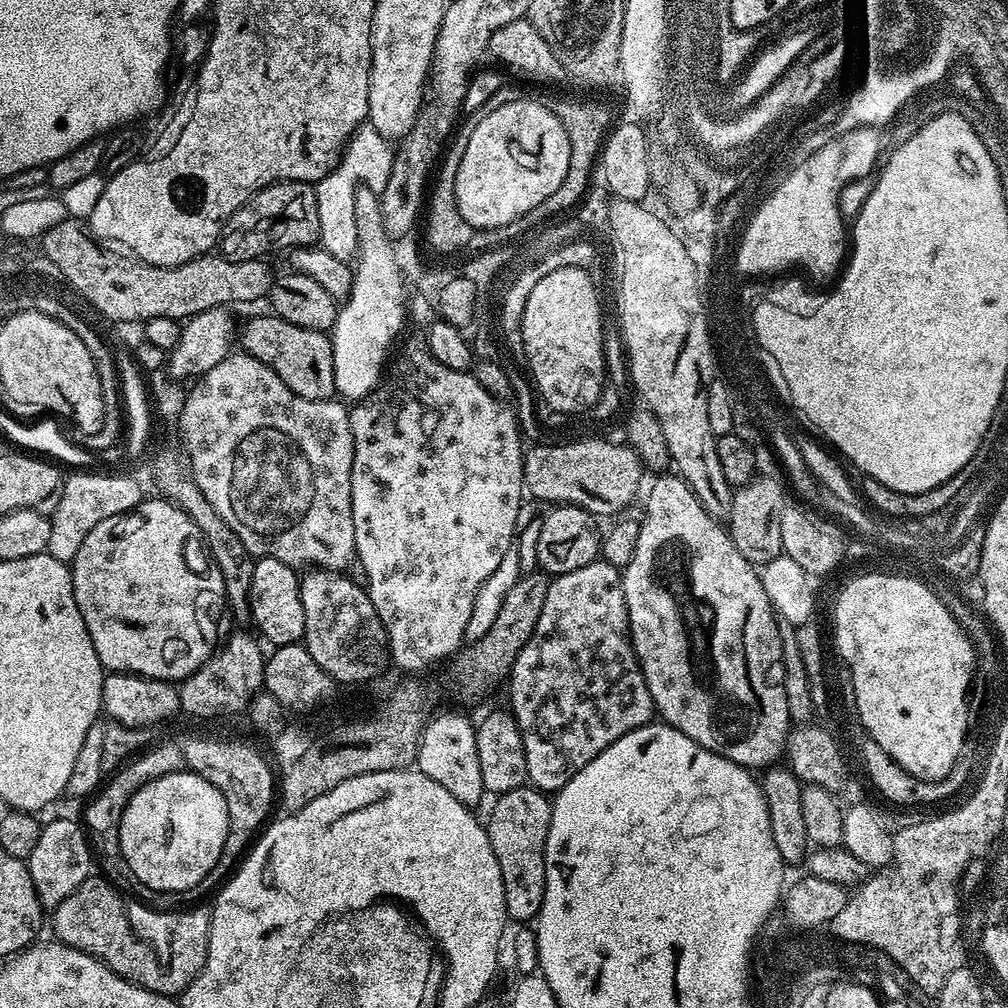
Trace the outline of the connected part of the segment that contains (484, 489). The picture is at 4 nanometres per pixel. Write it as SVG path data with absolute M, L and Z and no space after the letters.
M423 335L412 336L403 341L404 349L400 357L391 361L386 375L372 393L359 401L349 411L350 430L354 442L354 462L350 474L352 487L352 513L354 514L354 538L356 539L356 560L365 567L369 579L368 597L374 602L374 610L378 610L378 618L382 618L382 626L388 635L388 650L393 665L405 668L408 674L420 674L423 668L436 664L439 660L447 661L456 655L465 643L466 622L470 622L470 610L474 610L474 598L478 594L480 584L494 574L498 562L502 562L502 554L514 547L518 536L518 521L522 511L520 499L525 499L524 487L524 453L525 445L520 445L522 433L515 411L505 401L499 400L482 382L478 382L471 371L459 372L450 370L450 366L442 366L438 358L434 358L428 349L427 339Z

